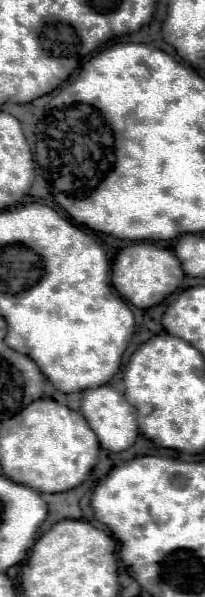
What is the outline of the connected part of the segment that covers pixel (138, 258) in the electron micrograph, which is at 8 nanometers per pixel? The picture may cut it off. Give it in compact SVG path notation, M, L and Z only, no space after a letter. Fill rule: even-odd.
M133 243L120 249L117 254L112 262L111 283L123 299L127 299L139 309L159 305L179 287L185 277L179 259L173 255L173 251L155 243Z

